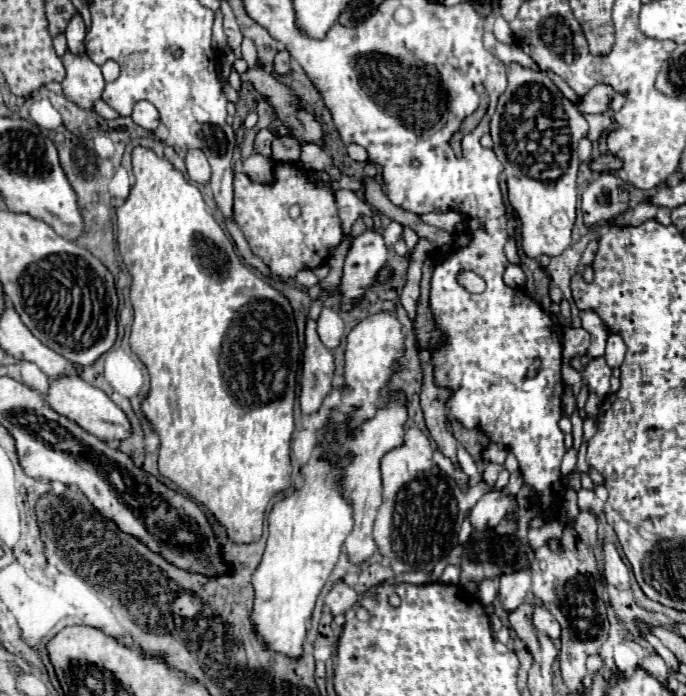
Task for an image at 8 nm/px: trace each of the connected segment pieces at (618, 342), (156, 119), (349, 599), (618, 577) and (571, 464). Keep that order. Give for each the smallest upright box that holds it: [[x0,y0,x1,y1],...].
[[604,334,626,368],[132,100,160,130],[326,580,358,616],[604,542,630,590],[560,446,577,476]]

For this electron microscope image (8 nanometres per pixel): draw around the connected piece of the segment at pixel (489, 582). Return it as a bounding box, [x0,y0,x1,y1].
[476,578,498,604]

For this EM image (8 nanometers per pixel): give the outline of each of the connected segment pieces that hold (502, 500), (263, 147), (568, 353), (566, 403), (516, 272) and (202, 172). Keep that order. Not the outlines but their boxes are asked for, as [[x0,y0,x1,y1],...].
[[472,492,512,530],[256,128,278,154],[562,328,590,358],[561,386,576,416],[503,266,526,288],[184,150,212,184]]

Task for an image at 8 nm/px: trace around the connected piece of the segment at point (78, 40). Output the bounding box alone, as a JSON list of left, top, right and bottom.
[66,14,86,56]

